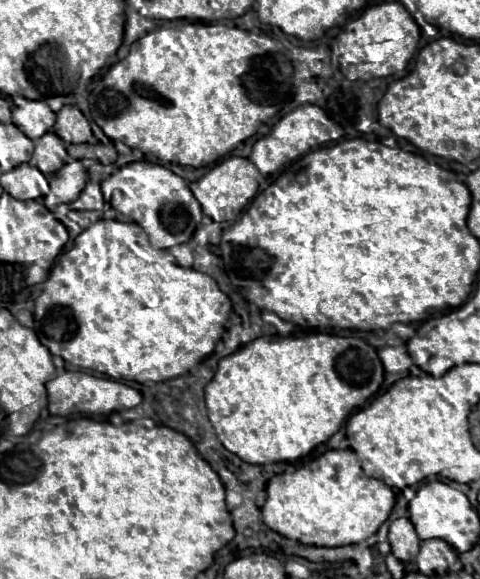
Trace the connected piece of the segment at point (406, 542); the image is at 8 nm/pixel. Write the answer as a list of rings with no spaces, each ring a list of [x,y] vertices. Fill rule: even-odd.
[[[397,518],[391,522],[389,544],[391,544],[391,554],[401,562],[411,562],[419,554],[421,542],[409,518]]]

